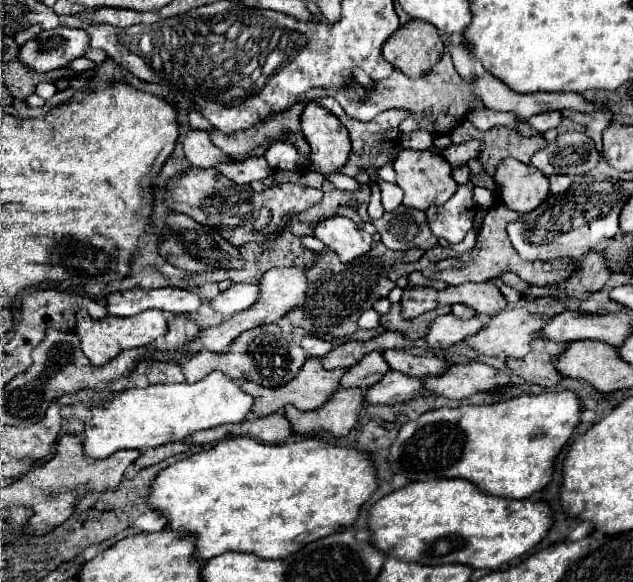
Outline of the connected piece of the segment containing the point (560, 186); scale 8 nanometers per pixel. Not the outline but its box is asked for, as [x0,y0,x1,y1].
[550,175,572,193]

